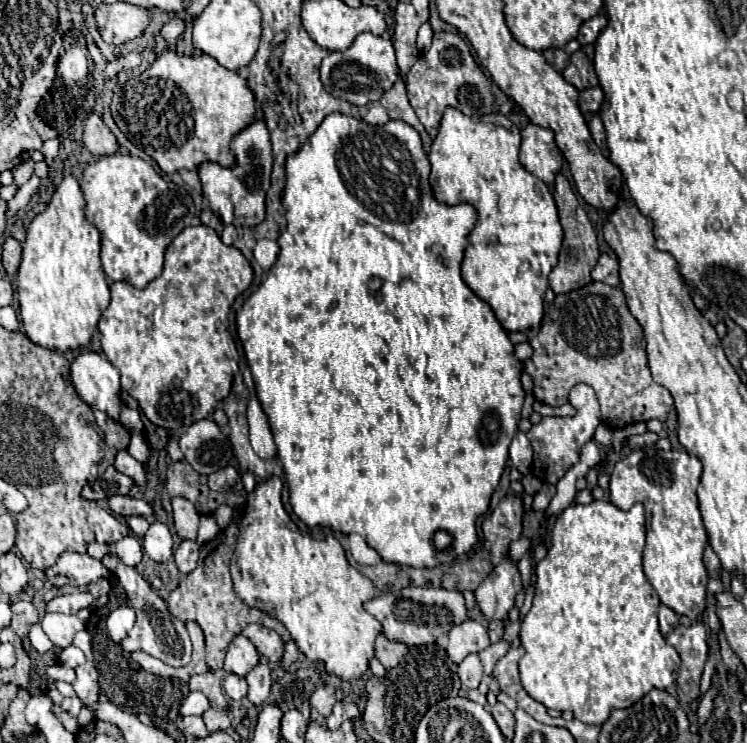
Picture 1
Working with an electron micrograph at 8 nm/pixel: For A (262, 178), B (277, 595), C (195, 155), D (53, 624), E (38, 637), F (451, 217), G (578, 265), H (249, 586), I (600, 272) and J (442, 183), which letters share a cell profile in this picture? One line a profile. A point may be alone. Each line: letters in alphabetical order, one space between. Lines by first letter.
A
B H
C
D
E
F
G
I
J

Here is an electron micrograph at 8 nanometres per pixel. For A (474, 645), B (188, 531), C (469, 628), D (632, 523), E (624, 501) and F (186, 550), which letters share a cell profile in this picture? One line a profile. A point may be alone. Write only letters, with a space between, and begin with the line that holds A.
A C
B
D
E
F

